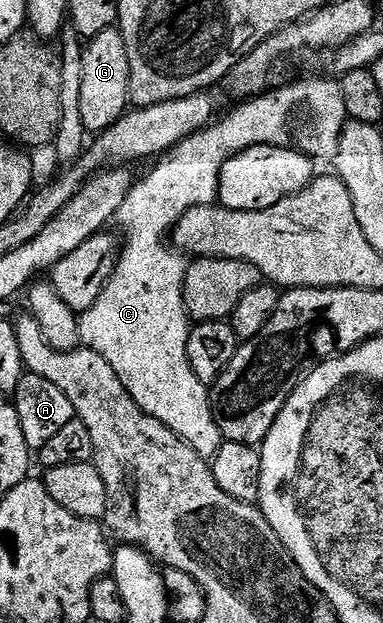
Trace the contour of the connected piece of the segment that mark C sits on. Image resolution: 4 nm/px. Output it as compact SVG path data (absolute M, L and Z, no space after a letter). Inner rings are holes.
M335 78L300 79L289 87L269 90L236 105L225 119L217 118L211 125L186 137L172 150L165 151L155 160L156 168L141 183L140 180L133 182L114 220L115 226L120 226L119 234L122 236L120 259L98 301L94 301L94 305L80 315L81 344L106 357L106 361L110 361L110 369L118 373L122 385L126 385L130 397L134 397L138 406L150 417L162 421L162 425L189 443L206 461L212 460L218 453L222 436L214 421L209 388L197 377L188 360L190 316L184 308L184 278L189 260L170 245L168 238L175 223L191 207L210 207L217 202L218 177L222 173L222 165L226 165L231 155L259 143L288 145L293 142L292 110L296 110L301 119L294 140L296 150L309 157L335 156L340 133L345 123L349 122L346 101Z

